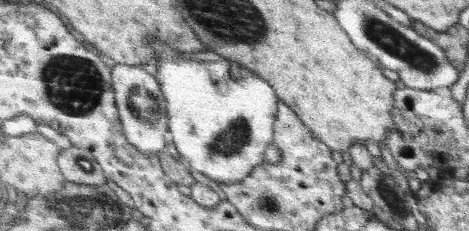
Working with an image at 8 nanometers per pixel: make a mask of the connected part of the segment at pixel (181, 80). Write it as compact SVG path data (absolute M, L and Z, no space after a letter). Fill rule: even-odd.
M155 39L150 46L157 50L157 80L165 101L168 130L171 140L181 159L191 170L199 171L218 183L237 182L256 168L265 164L264 153L272 142L273 122L277 112L277 96L273 88L259 76L251 74L243 78L233 78L227 60L217 62L195 62L183 60L180 53L163 41Z

